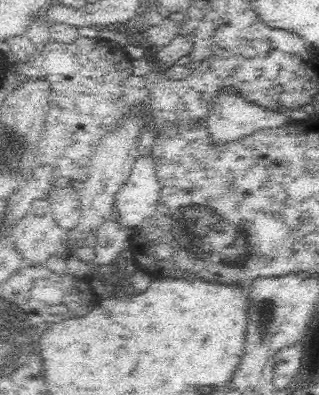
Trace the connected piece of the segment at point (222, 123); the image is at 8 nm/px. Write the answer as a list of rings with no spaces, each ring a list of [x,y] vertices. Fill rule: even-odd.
[[[222,90],[212,101],[206,118],[206,127],[210,131],[210,143],[213,145],[234,142],[243,136],[257,132],[257,130],[284,126],[288,122],[290,119],[284,113],[254,104],[254,102],[244,99],[236,90]]]

